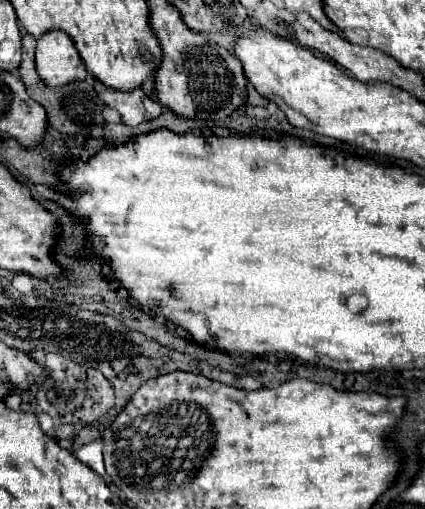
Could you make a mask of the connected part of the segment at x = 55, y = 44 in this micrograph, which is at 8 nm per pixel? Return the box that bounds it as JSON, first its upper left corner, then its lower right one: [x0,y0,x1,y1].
[35,30,87,86]

